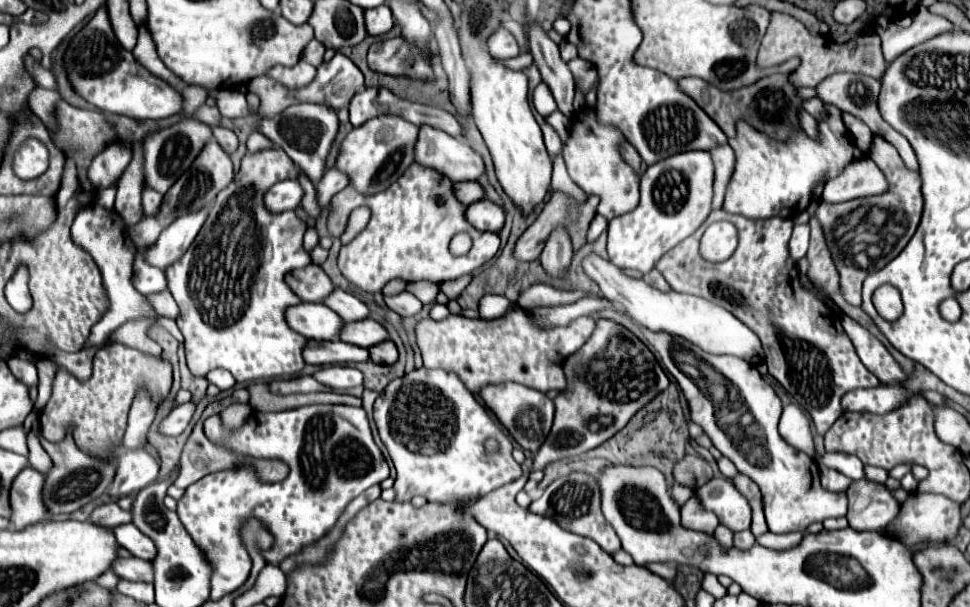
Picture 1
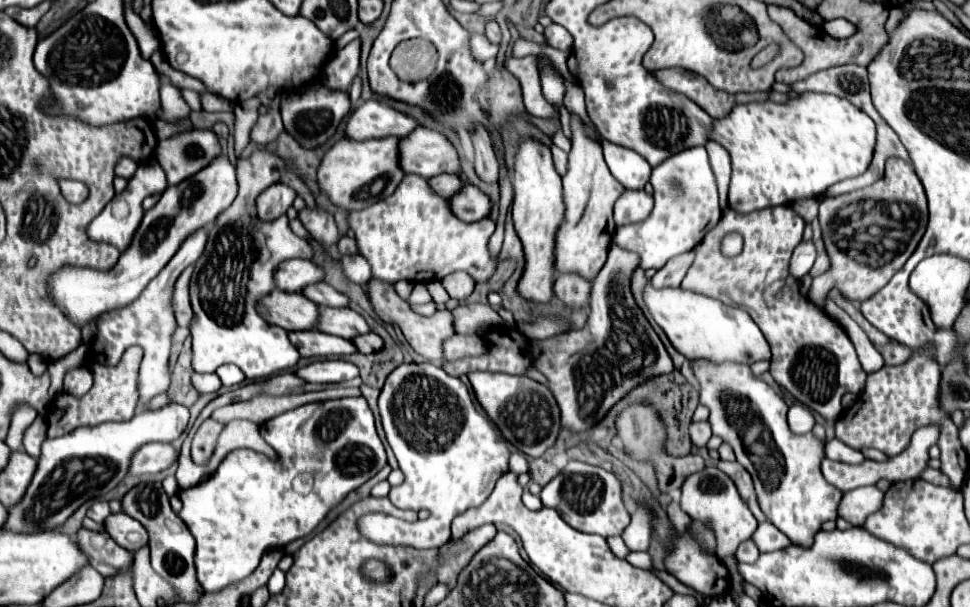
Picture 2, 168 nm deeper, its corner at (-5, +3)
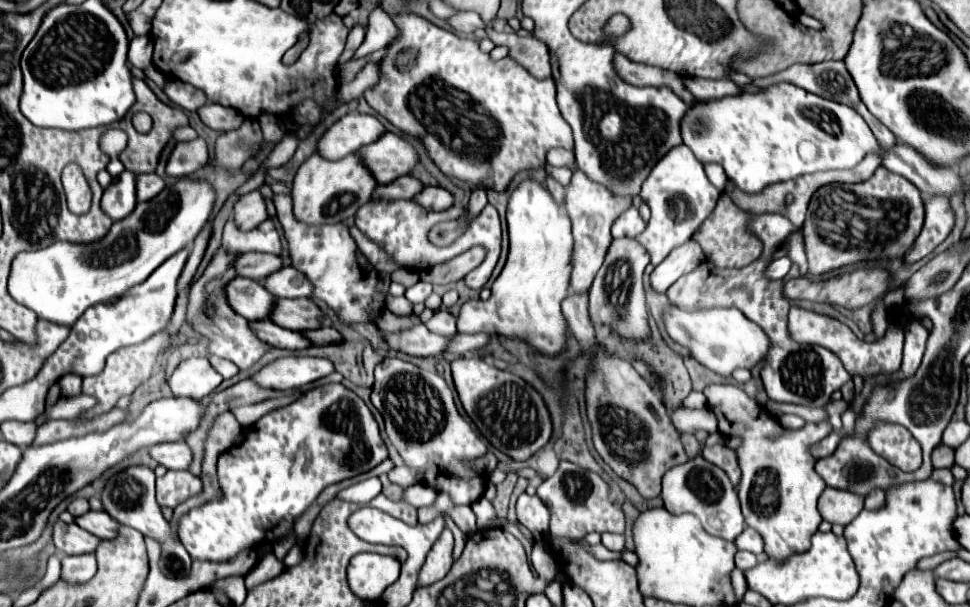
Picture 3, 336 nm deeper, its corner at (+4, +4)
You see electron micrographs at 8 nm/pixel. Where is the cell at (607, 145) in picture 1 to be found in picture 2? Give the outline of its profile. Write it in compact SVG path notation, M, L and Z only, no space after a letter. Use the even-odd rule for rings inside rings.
M625 190L615 202L615 224L637 224L653 210L653 198L645 190Z

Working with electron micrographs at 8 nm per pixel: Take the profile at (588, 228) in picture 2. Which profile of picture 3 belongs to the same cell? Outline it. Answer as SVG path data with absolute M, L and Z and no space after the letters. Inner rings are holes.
M578 169L574 171L568 187L566 187L566 197L564 197L564 207L568 211L568 217L572 221L572 235L574 235L574 247L572 247L572 275L570 275L570 289L584 293L590 289L592 279L596 271L600 269L606 249L610 247L612 235L610 227L614 219L620 215L620 211L626 211L632 205L632 197L622 197L622 195L612 195L606 187L600 187L600 183L590 181L584 173Z

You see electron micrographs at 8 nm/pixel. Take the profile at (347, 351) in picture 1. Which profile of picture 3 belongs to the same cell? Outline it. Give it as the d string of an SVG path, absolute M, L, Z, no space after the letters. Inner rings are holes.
M260 321L260 323L250 323L252 331L266 343L270 343L272 347L278 349L288 349L288 351L296 351L296 349L308 349L312 347L312 343L308 343L308 339L304 339L302 333L284 329L272 321Z

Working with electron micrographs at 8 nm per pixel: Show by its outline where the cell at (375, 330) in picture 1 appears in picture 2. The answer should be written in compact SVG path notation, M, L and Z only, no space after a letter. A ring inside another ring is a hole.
M321 306L317 318L317 330L341 338L353 338L357 334L367 334L369 326L361 314L349 308L325 308Z

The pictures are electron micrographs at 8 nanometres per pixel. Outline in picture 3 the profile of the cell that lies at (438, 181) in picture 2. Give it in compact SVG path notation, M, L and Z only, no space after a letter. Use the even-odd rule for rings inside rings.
M412 175L400 177L390 185L380 185L374 199L414 199L424 189L424 183Z

